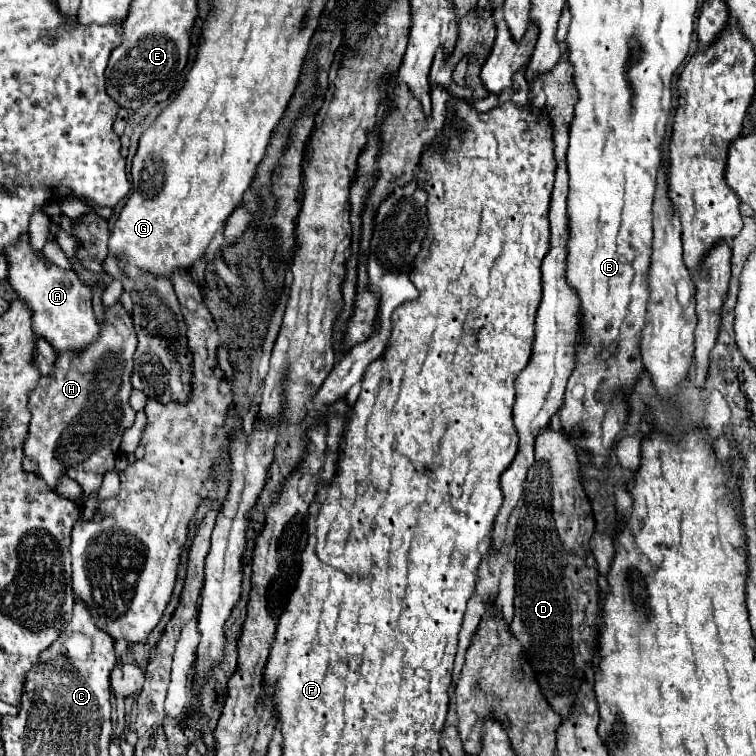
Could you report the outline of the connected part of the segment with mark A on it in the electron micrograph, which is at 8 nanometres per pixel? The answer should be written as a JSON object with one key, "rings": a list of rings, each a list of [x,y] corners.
{"rings":[[[29,232],[19,238],[15,246],[3,248],[3,254],[9,266],[9,284],[19,300],[31,310],[33,332],[45,338],[55,352],[79,352],[99,336],[99,324],[91,308],[91,288],[73,270],[63,270],[53,262],[47,262],[39,252],[33,252]]]}

